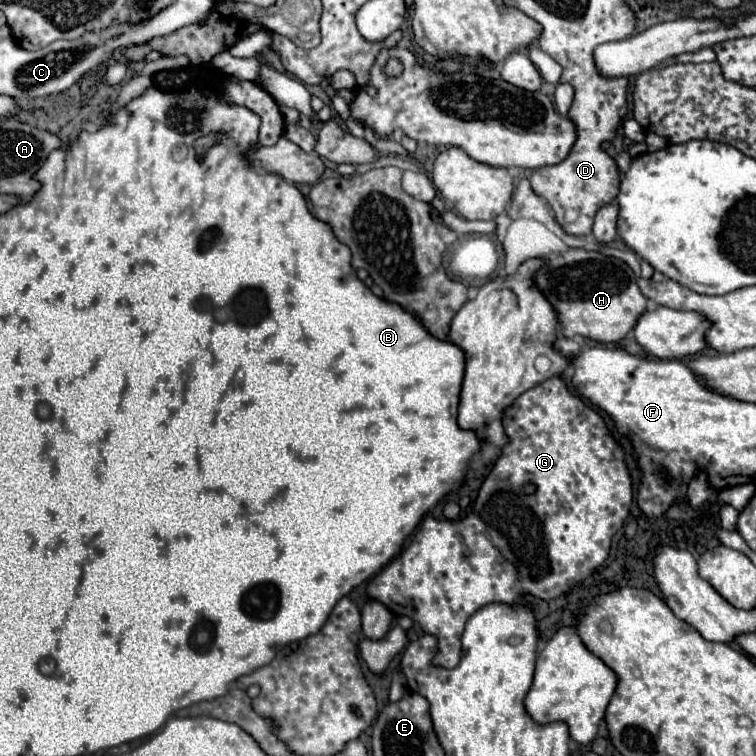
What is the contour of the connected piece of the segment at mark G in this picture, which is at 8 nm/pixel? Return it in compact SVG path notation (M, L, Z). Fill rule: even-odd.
M551 377L547 381L543 381L541 385L525 391L515 403L513 407L509 407L505 411L505 431L509 435L509 443L501 449L501 457L497 459L495 467L491 469L491 473L487 475L487 479L483 481L481 489L479 489L479 495L471 507L471 513L465 515L465 519L459 519L459 521L439 521L431 515L427 515L419 529L415 531L411 543L379 573L371 579L371 583L367 585L367 595L375 601L381 601L393 615L397 611L397 615L405 615L405 617L411 617L413 621L417 621L421 625L421 629L427 633L427 635L433 635L437 639L437 655L433 657L433 665L435 667L457 667L459 663L459 655L461 655L461 635L463 635L463 627L467 623L467 619L479 611L481 607L489 605L489 603L507 603L507 605L513 605L513 593L517 595L525 595L525 593L531 593L533 597L539 597L539 599L551 599L551 597L559 597L563 595L565 591L569 591L571 587L575 587L577 583L581 583L583 579L587 579L591 575L593 569L597 569L609 555L609 547L611 547L611 539L613 535L623 527L627 515L629 515L629 507L631 507L631 501L633 501L633 487L631 487L631 477L629 477L629 471L627 471L627 465L623 461L623 451L621 447L617 445L617 441L613 439L613 435L607 431L603 419L591 409L587 407L577 395L571 395L569 389L565 387L565 383L559 379L559 377ZM527 483L533 483L535 485L535 491L533 493L525 493L523 487Z

